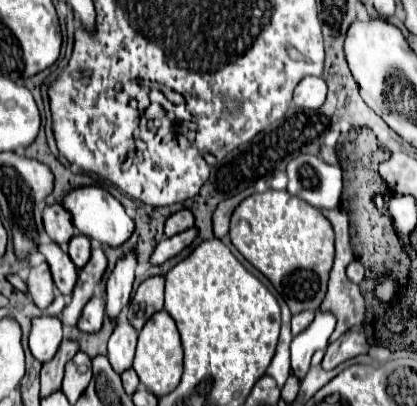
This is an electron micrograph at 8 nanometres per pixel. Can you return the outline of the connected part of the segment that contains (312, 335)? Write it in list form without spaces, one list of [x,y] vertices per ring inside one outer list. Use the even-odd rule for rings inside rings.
[[[316,310],[314,320],[306,330],[302,330],[298,336],[294,336],[292,346],[290,346],[290,360],[292,360],[292,370],[298,378],[304,378],[308,368],[310,368],[310,358],[316,350],[326,350],[328,338],[336,328],[336,318],[330,312]]]

